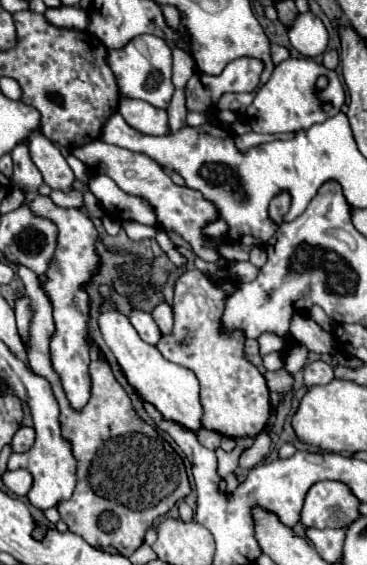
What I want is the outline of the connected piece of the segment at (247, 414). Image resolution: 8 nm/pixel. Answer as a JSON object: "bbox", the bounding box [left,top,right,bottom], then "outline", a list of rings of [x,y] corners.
{"bbox":[156,269,272,439],"outline":[[[198,269],[184,271],[174,285],[174,301],[172,301],[174,327],[172,327],[172,333],[162,335],[156,349],[162,353],[164,359],[192,369],[194,375],[198,377],[198,381],[200,381],[200,405],[204,409],[202,427],[216,431],[224,437],[240,439],[240,437],[256,437],[266,427],[272,403],[270,403],[270,391],[266,387],[264,375],[256,369],[256,365],[252,365],[246,359],[244,333],[242,331],[226,331],[222,325],[222,313],[224,313],[226,299],[236,291],[234,283],[236,281],[228,279],[228,277],[214,281],[212,277],[208,277],[206,273],[202,273]]]}

